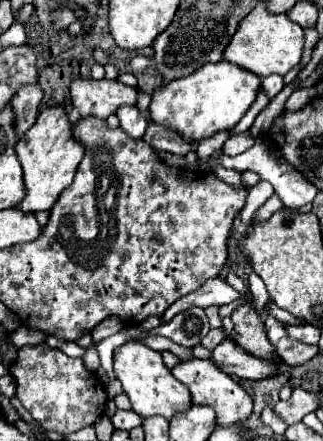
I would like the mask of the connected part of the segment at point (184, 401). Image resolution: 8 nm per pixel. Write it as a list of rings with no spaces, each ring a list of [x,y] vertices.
[[[127,342],[115,350],[115,374],[123,384],[125,394],[129,396],[133,410],[141,418],[149,416],[163,416],[171,420],[175,414],[183,414],[191,408],[191,394],[183,382],[179,382],[171,370],[165,368],[163,358],[159,352],[139,344],[139,342]]]

